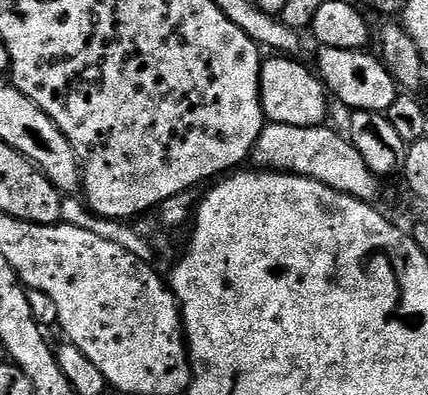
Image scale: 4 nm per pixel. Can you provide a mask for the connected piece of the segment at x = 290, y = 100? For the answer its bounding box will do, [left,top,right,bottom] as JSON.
[259,57,329,127]

